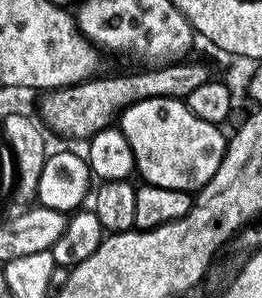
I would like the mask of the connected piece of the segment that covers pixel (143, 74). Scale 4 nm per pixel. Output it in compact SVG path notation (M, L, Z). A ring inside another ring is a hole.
M188 62L166 63L162 67L140 69L137 70L140 72L134 75L108 75L105 79L93 77L76 83L73 87L60 87L57 91L49 91L41 98L44 100L40 103L39 118L49 132L57 131L68 139L87 141L103 127L109 126L130 103L154 97L187 100L188 95L198 89L198 85L206 85L210 78L206 64Z

